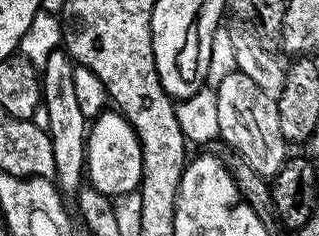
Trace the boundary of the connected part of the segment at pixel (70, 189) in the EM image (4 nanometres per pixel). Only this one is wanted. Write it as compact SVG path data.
M58 48L50 52L40 71L42 107L45 108L48 116L46 130L52 140L52 151L55 155L56 172L53 178L58 191L67 198L78 195L85 180L85 140L88 137L89 127L78 107L73 67L74 63L68 53L64 49Z

